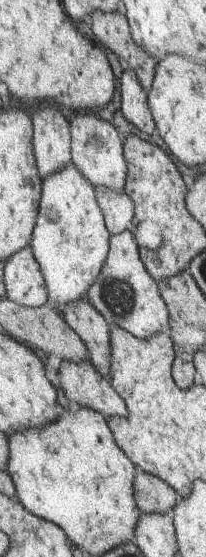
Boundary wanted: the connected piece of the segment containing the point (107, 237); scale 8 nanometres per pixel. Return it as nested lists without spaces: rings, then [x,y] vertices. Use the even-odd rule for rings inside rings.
[[[73,160],[65,168],[44,178],[38,223],[34,228],[31,245],[48,284],[50,306],[62,312],[68,304],[87,295],[108,259],[112,235],[96,195],[96,186],[81,172]]]

